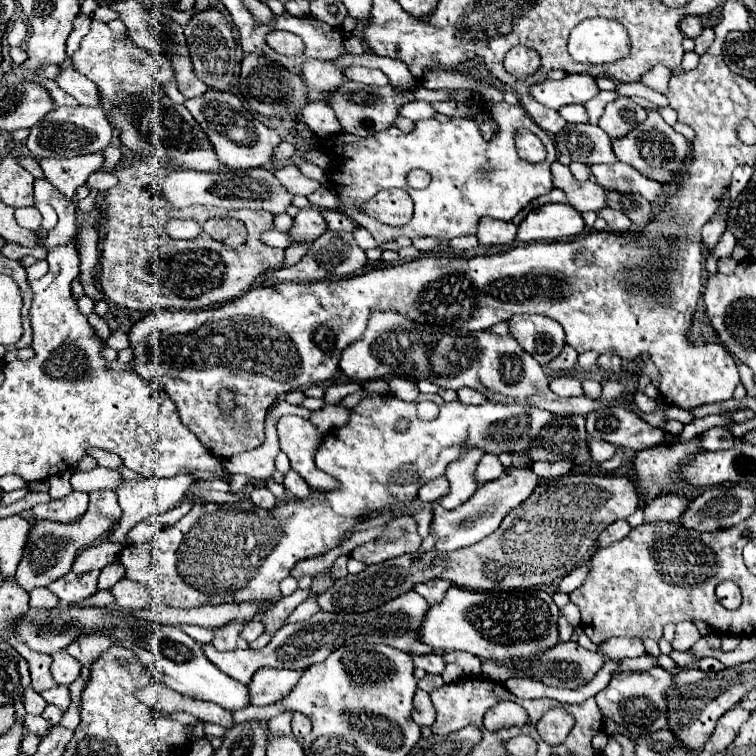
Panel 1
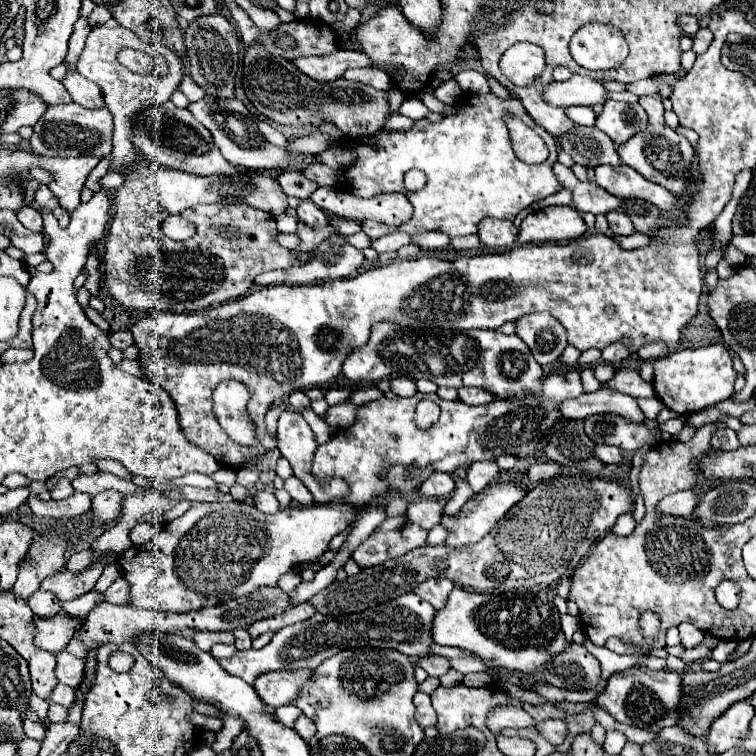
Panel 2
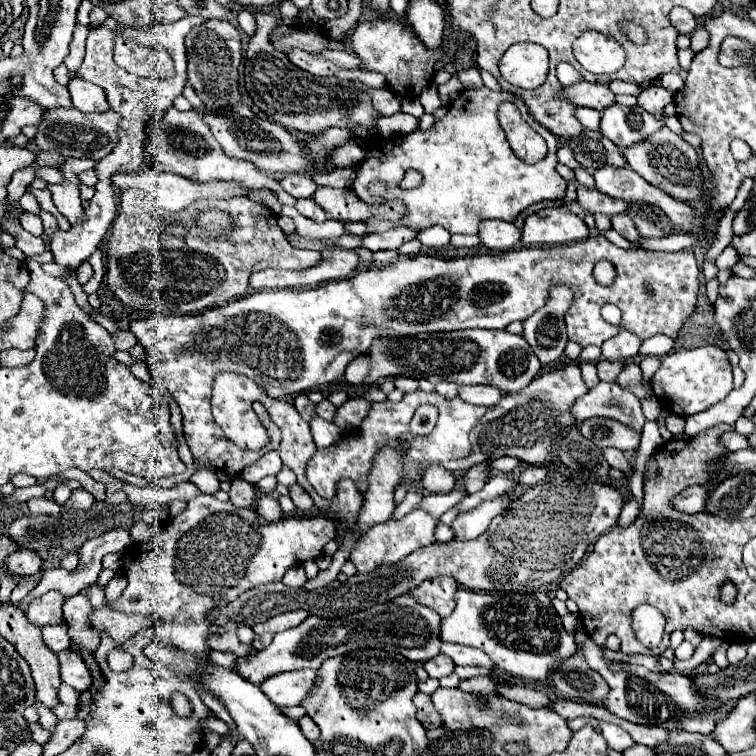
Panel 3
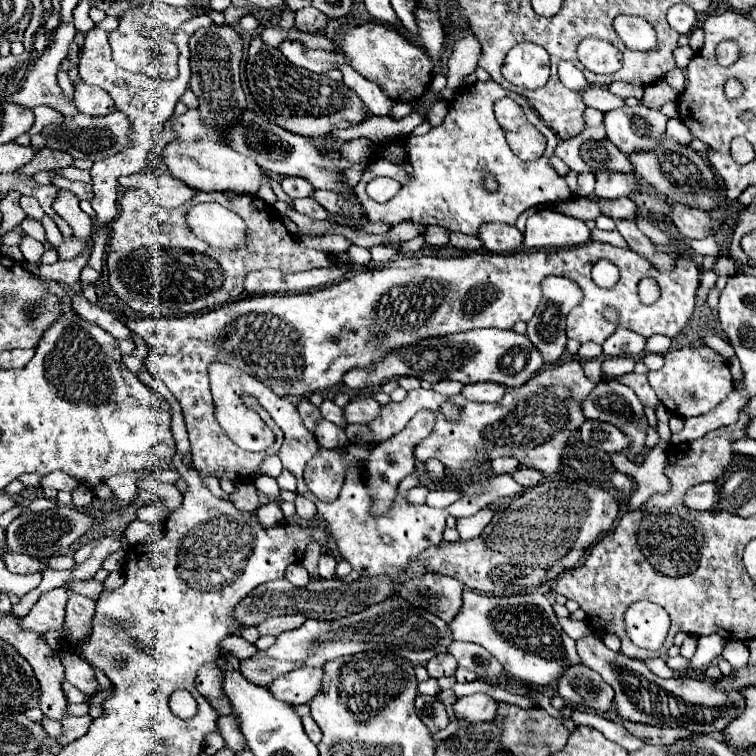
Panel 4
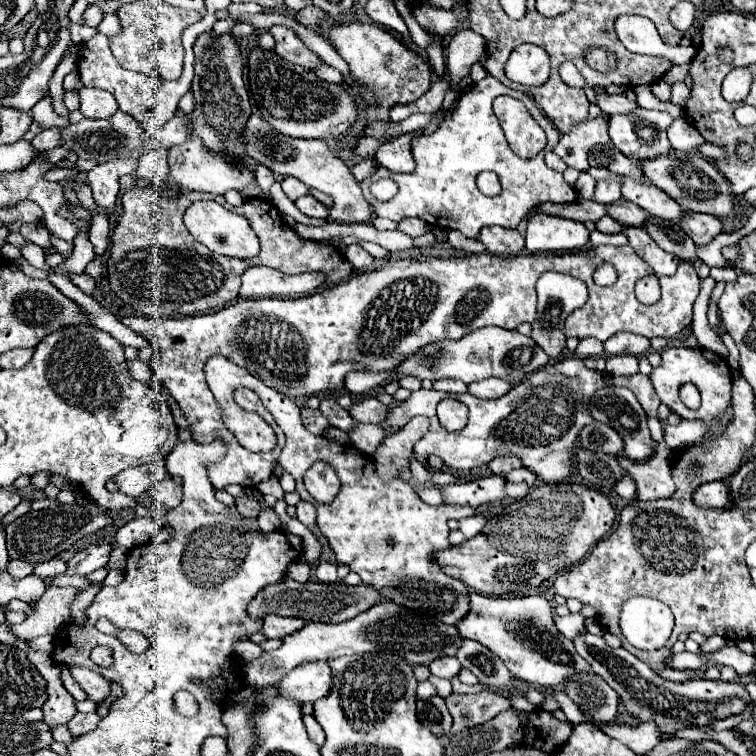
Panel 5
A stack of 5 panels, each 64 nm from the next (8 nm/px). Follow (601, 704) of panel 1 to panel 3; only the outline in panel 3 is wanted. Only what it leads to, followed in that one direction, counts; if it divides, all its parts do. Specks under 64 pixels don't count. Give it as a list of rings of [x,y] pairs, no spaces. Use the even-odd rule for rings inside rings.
[[[590,638],[582,644],[582,652],[584,658],[588,658],[588,664],[596,668],[610,686],[610,692],[602,700],[602,704],[622,720],[644,726],[660,726],[660,728],[684,728],[686,722],[686,730],[710,734],[716,720],[722,720],[722,716],[726,716],[736,704],[736,702],[728,702],[724,708],[704,708],[702,696],[692,688],[688,676],[676,672],[656,674],[644,666],[632,666],[632,664],[606,664],[602,658],[602,648],[592,644]]]

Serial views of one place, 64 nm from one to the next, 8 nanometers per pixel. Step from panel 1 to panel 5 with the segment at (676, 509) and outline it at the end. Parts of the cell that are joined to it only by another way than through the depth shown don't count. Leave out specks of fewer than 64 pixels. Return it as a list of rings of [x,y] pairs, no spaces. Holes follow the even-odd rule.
[[[708,482],[694,490],[692,500],[700,508],[726,508],[728,506],[728,486],[724,482]]]

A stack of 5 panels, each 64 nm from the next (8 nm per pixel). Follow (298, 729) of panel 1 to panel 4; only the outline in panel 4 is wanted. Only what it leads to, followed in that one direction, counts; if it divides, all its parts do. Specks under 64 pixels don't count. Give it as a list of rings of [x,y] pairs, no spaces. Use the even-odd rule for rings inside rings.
[[[304,716],[304,718],[302,718],[302,726],[304,726],[304,730],[306,730],[308,738],[310,738],[314,744],[318,744],[318,742],[322,740],[322,732],[320,732],[318,724],[316,724],[310,716]]]

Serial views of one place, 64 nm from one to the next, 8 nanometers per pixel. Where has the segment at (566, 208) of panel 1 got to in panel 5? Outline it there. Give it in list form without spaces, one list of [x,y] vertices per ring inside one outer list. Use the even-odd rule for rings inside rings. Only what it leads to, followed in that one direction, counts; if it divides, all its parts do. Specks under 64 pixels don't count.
[[[536,214],[528,218],[526,230],[526,250],[530,254],[538,252],[576,252],[582,250],[590,240],[590,232],[582,222]]]

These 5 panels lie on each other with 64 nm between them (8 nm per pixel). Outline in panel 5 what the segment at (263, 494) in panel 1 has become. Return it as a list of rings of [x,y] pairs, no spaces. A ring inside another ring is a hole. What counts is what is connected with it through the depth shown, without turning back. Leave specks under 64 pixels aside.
[[[262,508],[260,510],[260,514],[258,514],[258,526],[260,526],[260,530],[264,532],[264,534],[268,534],[268,532],[274,532],[274,530],[278,530],[280,528],[280,518],[278,518],[278,514],[274,512],[274,508]]]

